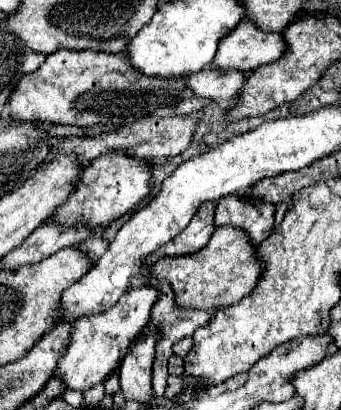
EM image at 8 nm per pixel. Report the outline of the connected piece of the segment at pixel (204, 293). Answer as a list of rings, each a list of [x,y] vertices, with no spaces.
[[[217,227],[211,241],[201,251],[193,255],[163,257],[151,267],[151,275],[171,281],[179,307],[205,309],[211,313],[217,307],[241,301],[253,291],[263,275],[263,263],[259,263],[255,251],[257,247],[251,243],[247,231],[239,227]]]

